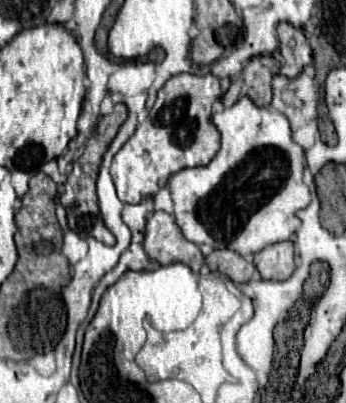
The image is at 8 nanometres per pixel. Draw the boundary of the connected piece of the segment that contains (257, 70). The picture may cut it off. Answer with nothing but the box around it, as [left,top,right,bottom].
[221,57,279,107]

